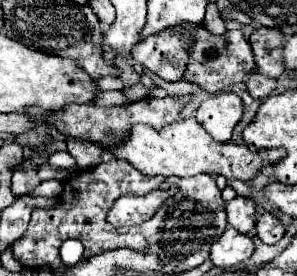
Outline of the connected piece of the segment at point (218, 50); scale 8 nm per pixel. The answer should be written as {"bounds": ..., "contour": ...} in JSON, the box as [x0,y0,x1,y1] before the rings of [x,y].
{"bounds":[175,22,255,94],"contour":[[[189,22],[175,26],[175,30],[181,34],[187,34],[187,38],[189,38],[189,48],[187,48],[189,62],[187,62],[183,80],[197,84],[205,92],[209,92],[209,94],[221,92],[223,88],[229,88],[229,86],[241,82],[247,72],[255,70],[251,44],[245,40],[241,30],[227,30],[225,36],[217,36],[217,34],[211,34],[209,30],[205,30],[203,24],[189,24]]]}

